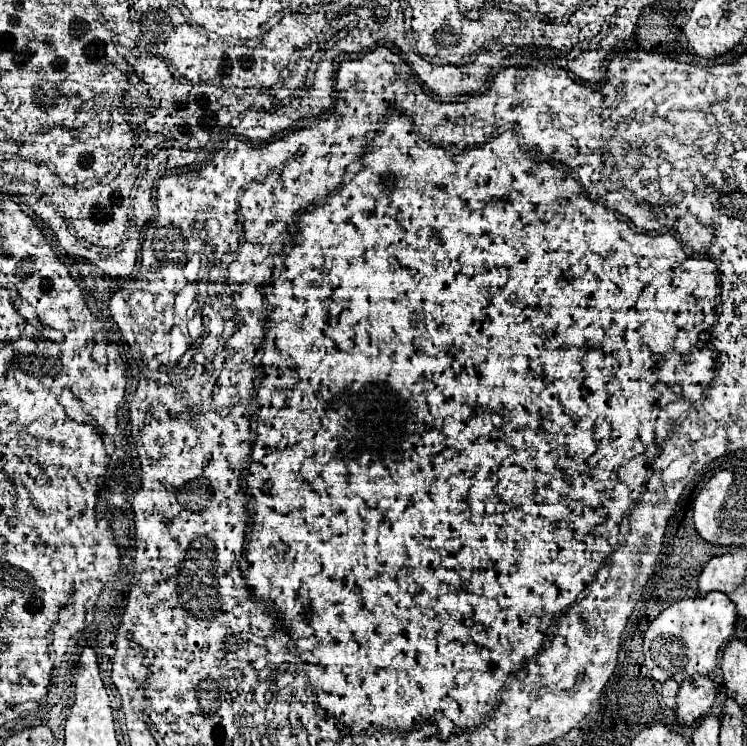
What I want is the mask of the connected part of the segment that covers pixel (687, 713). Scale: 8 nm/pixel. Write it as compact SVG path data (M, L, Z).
M692 675L680 685L676 697L676 717L684 725L692 725L698 717L706 715L706 711L714 705L718 695L718 685L704 675Z

